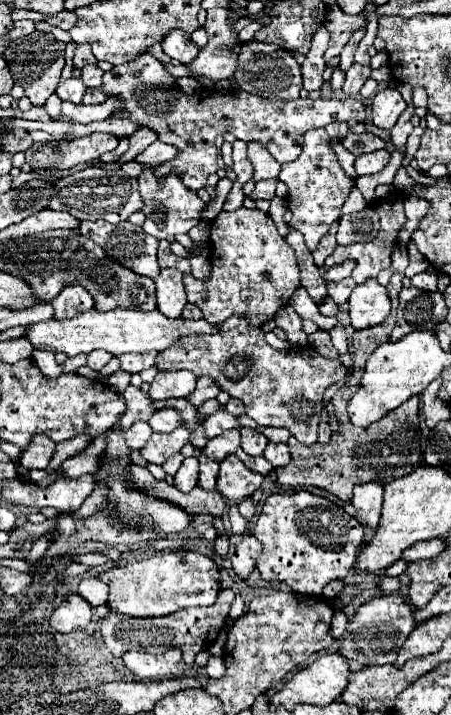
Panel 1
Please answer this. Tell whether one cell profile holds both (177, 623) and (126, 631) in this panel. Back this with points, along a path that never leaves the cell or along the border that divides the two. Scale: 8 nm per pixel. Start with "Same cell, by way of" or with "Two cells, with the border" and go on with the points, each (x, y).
Same cell, by way of (174, 631)

